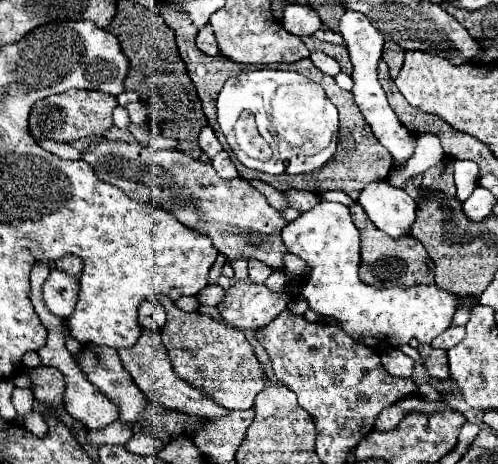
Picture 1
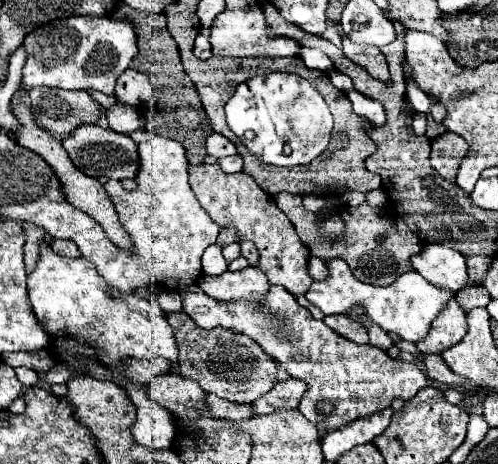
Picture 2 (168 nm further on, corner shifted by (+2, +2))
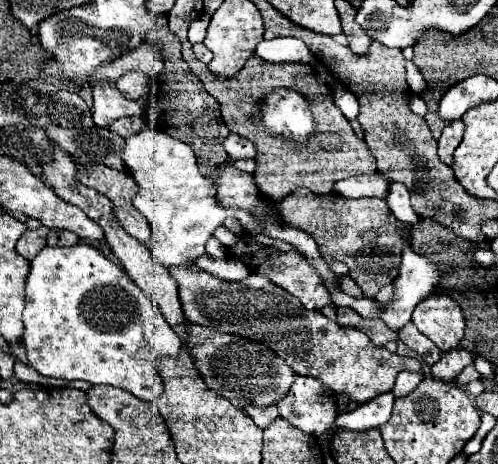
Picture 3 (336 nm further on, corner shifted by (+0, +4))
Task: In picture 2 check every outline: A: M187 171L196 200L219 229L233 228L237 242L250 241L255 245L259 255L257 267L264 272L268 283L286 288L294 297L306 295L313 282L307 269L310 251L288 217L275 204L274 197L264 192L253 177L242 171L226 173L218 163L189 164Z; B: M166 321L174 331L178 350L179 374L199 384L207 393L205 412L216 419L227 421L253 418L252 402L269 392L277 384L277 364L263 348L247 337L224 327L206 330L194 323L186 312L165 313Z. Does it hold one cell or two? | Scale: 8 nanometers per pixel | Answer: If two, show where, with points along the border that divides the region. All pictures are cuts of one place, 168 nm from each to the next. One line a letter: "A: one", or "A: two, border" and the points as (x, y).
A: one
B: two, border (207, 393), (213, 393), (224, 399), (250, 405)

